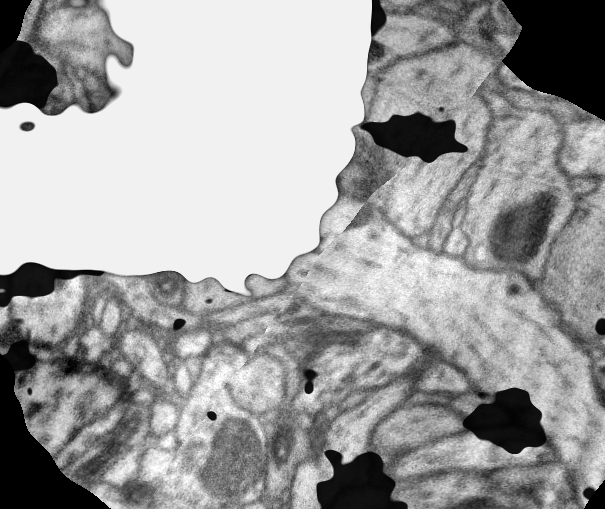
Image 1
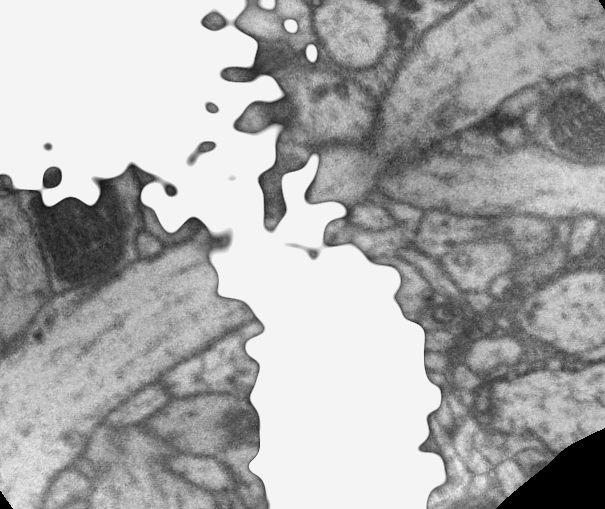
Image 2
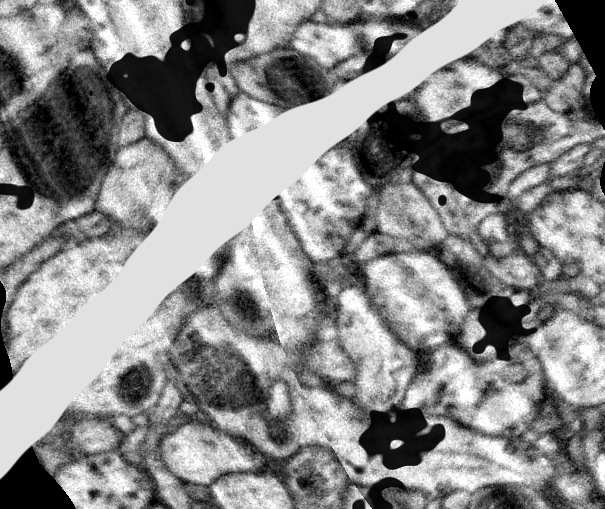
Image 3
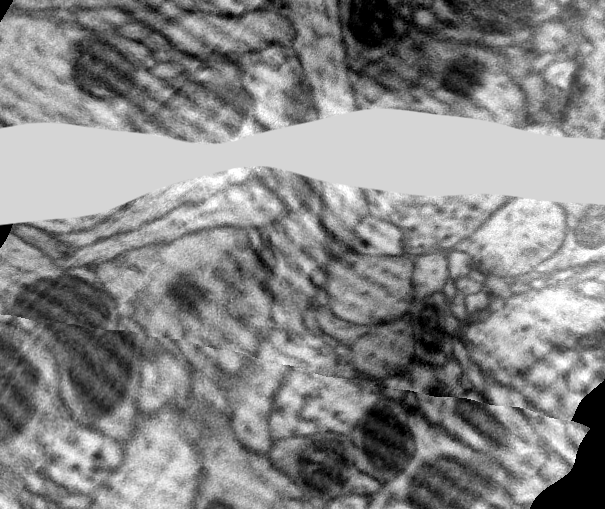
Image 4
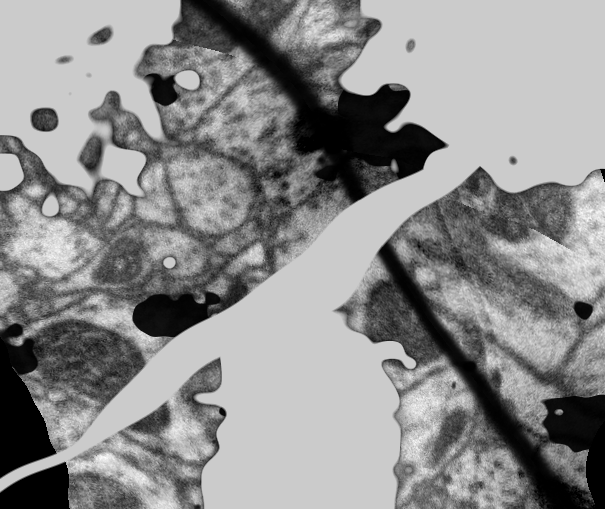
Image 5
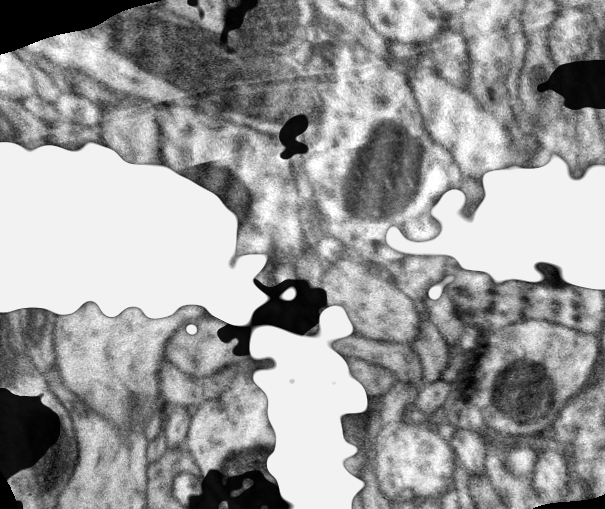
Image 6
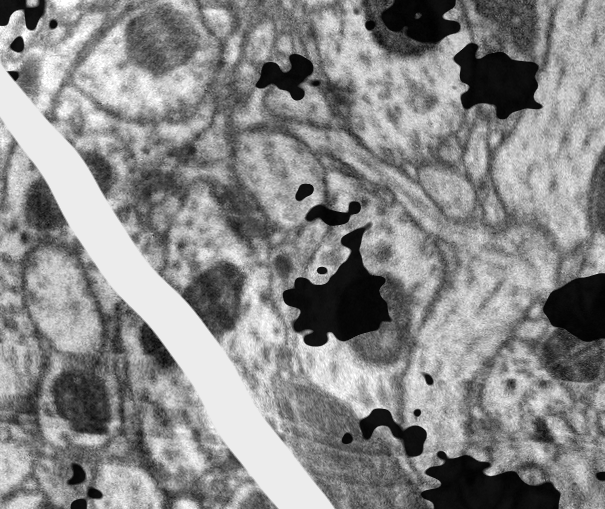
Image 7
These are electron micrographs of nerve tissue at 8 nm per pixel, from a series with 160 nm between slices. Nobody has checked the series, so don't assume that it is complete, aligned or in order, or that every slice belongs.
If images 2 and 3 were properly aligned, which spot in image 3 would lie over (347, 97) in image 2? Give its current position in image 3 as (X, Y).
(283, 433)

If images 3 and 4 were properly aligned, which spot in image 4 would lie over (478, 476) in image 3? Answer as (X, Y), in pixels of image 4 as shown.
(455, 51)

